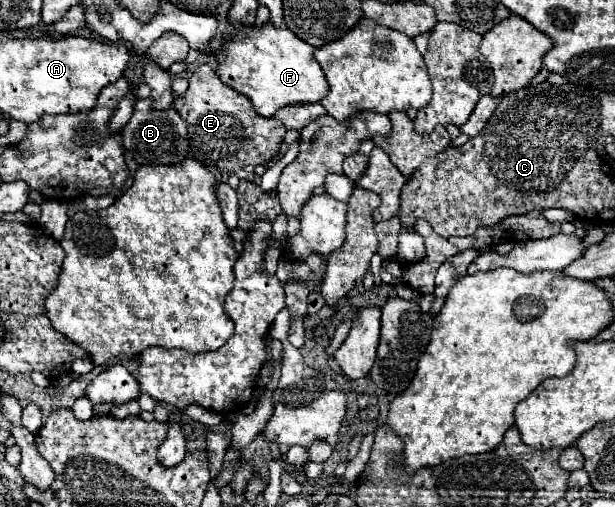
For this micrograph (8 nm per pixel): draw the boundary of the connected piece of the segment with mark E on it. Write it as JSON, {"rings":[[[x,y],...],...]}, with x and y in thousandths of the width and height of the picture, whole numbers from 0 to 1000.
{"rings":[[[338,126],[322,130],[306,162],[306,178],[283,197],[283,213],[306,245],[309,308],[328,327],[351,327],[358,339],[413,355],[413,331],[436,323],[455,296],[465,264],[459,241],[420,229],[407,193],[367,170]]]}

